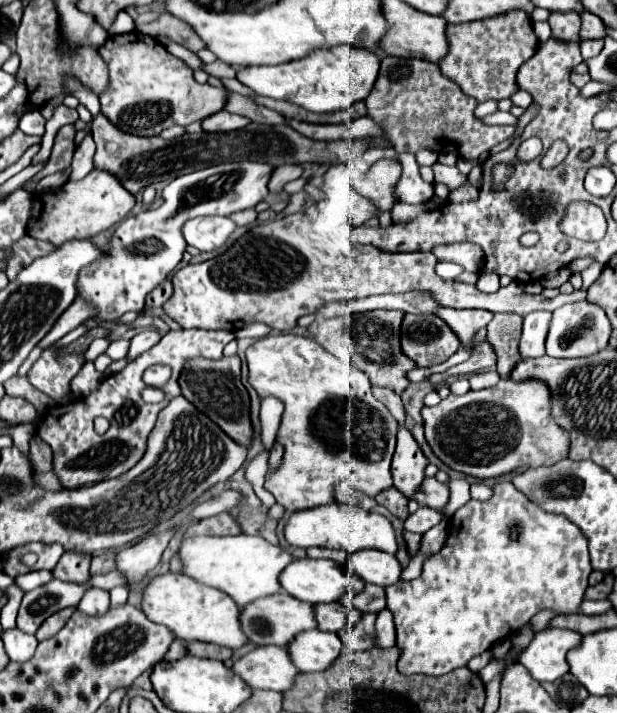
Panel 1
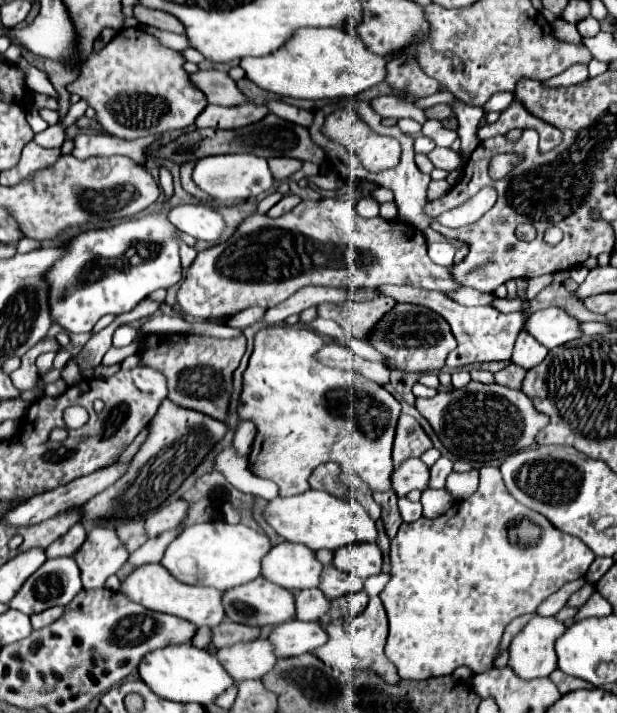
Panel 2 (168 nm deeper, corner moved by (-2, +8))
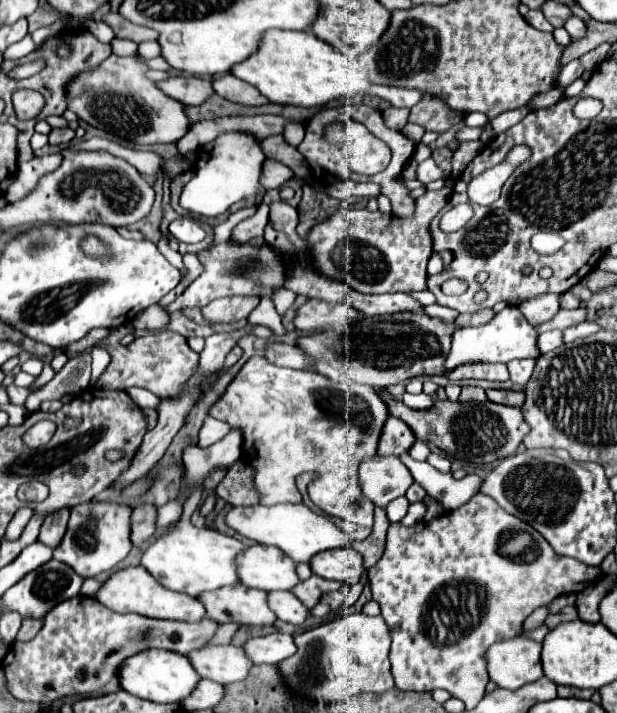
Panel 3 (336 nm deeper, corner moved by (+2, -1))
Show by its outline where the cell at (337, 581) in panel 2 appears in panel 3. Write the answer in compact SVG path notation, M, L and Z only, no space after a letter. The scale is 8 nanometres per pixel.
M311 575L307 581L301 581L301 585L297 585L297 589L293 589L293 593L305 601L305 605L309 609L313 609L321 597L329 591L339 591L341 589L341 583L337 581L327 581L327 579L321 579L319 575Z

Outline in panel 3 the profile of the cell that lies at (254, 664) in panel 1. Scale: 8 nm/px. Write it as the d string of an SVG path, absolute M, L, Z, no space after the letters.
M205 645L189 653L187 659L203 679L221 685L243 681L253 667L247 653L235 645Z

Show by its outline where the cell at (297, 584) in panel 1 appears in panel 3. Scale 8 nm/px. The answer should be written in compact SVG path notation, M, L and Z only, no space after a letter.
M253 545L247 547L237 561L237 577L245 587L261 591L291 591L301 583L297 563L277 547Z

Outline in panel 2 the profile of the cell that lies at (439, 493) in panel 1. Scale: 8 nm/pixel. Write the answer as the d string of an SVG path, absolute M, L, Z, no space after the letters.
M419 458L401 462L401 466L395 468L391 476L391 486L397 496L405 496L415 488L425 490L427 482L429 482L429 468Z

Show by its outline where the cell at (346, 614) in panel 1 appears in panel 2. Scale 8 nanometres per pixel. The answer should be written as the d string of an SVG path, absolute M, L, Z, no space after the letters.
M317 588L301 590L295 592L295 608L297 608L297 620L317 622L329 610L329 600Z

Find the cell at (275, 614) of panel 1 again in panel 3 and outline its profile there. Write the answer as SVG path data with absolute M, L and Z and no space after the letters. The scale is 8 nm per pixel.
M241 583L203 593L199 599L207 609L207 617L217 623L273 625L277 621L275 613L269 609L267 593Z

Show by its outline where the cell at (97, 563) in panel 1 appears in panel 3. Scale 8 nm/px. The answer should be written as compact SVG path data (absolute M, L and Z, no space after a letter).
M143 505L131 513L131 543L141 547L155 535L155 507Z

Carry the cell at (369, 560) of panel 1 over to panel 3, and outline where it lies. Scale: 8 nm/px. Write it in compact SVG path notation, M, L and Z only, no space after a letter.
M351 547L335 549L329 553L319 553L311 561L311 569L315 575L323 579L333 579L333 581L347 583L347 585L359 583L365 571L361 553L357 553Z

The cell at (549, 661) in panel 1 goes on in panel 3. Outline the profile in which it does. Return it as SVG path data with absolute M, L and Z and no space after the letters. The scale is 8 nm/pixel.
M525 635L491 645L487 653L489 679L503 689L519 689L539 681L543 677L541 647L543 643Z

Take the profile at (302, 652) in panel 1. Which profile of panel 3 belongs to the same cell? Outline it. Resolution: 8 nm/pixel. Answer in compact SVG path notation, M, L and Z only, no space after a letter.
M271 633L265 637L253 637L249 639L243 649L249 653L249 659L255 665L261 663L281 663L287 657L293 657L297 653L297 645L291 633Z

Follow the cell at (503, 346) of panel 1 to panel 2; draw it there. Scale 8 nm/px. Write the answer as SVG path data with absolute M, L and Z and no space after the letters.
M509 364L507 368L503 368L495 374L497 384L507 386L507 388L517 388L517 390L521 390L521 380L523 378L525 378L525 370L517 368L515 364Z

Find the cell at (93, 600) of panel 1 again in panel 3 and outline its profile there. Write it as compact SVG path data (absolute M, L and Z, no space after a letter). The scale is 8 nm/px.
M89 501L89 505L79 505L77 509L71 509L65 541L61 541L57 551L53 551L53 559L67 563L83 579L91 579L91 577L97 577L99 573L113 569L131 551L129 515L131 515L131 509L117 503Z

